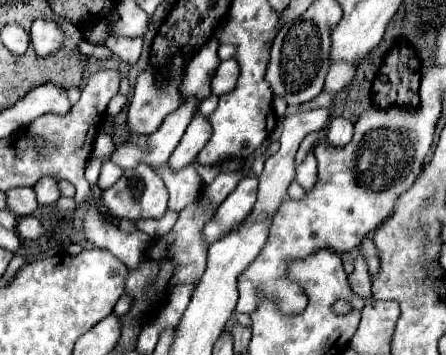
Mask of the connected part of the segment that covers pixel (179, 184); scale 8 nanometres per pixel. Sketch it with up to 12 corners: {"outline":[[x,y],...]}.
{"outline":[[194,164],[156,168],[170,192],[168,208],[180,212],[196,202],[204,182]]}

